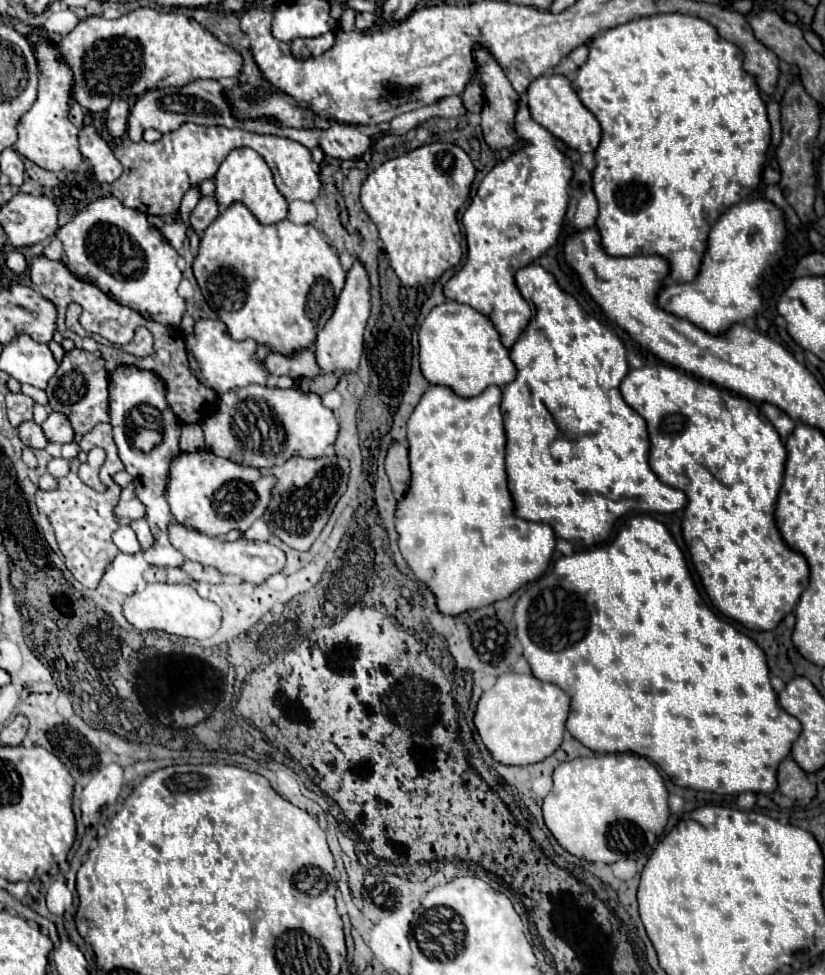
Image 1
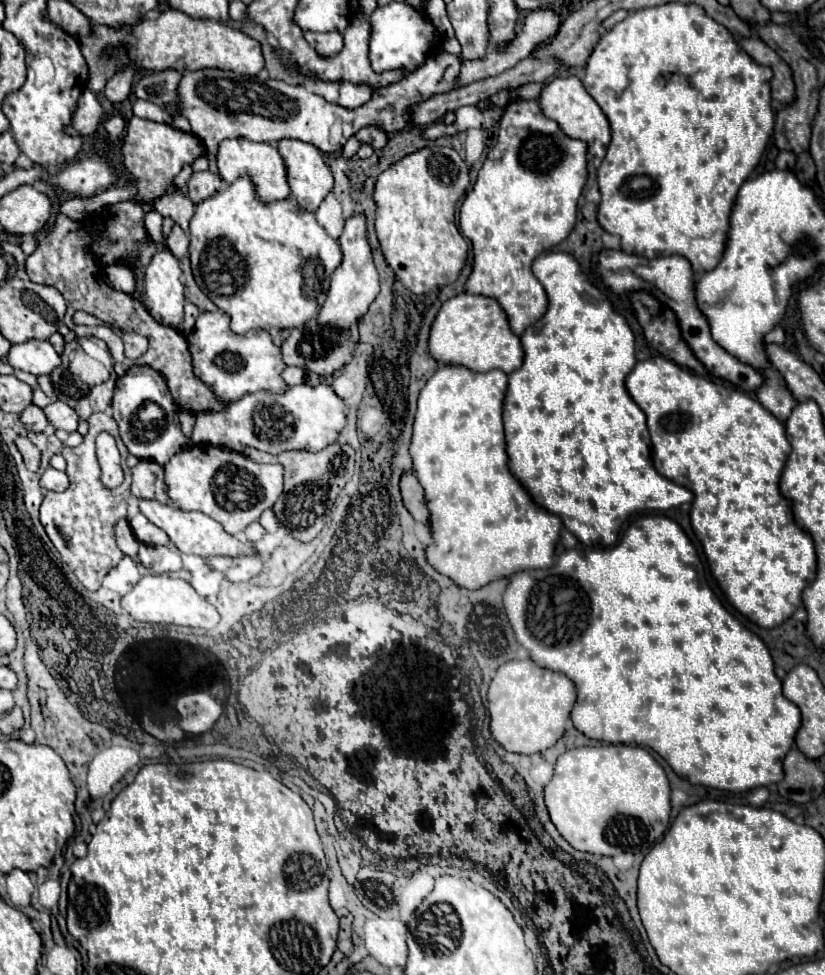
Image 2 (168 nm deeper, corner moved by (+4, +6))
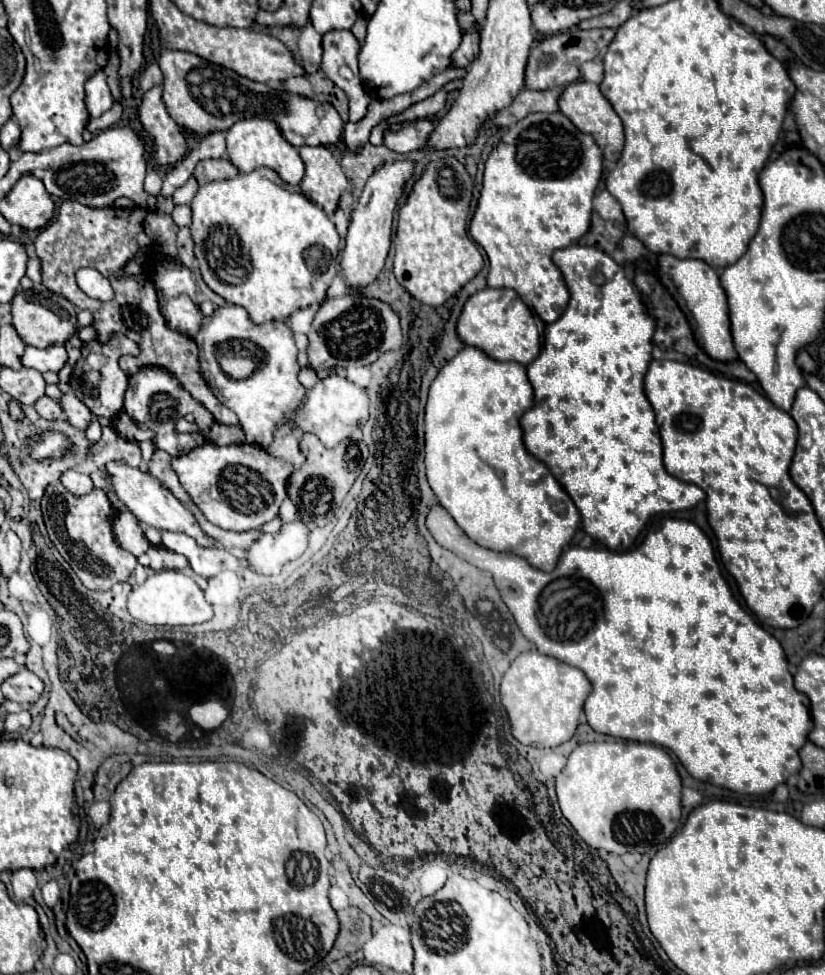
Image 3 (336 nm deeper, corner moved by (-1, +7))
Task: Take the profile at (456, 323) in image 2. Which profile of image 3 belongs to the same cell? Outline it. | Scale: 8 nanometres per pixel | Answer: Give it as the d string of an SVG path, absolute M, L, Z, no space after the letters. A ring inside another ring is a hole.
M481 289L473 293L457 319L457 337L469 345L481 349L495 361L515 361L529 365L541 351L545 323L535 317L519 295L511 289Z

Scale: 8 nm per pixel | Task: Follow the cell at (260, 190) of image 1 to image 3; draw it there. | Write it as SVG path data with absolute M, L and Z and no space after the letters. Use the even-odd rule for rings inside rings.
M241 119L227 131L227 159L241 171L251 173L259 167L273 169L285 183L299 185L305 175L305 165L293 145L289 145L269 119Z

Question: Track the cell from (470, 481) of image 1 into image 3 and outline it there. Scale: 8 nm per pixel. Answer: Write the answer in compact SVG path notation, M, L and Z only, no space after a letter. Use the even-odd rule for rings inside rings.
M463 347L457 357L437 373L429 387L425 405L425 469L439 503L471 541L497 553L515 553L535 569L553 571L579 525L579 511L569 507L569 495L549 469L535 461L523 447L519 417L531 405L533 387L521 363L501 363L489 359L475 347ZM557 503L565 503L565 513L555 509Z

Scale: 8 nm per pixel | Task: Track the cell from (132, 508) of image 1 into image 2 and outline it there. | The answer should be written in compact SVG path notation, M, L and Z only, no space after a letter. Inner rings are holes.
M140 460L132 468L132 494L138 498L154 498L162 504L172 504L164 480L164 468L154 460Z

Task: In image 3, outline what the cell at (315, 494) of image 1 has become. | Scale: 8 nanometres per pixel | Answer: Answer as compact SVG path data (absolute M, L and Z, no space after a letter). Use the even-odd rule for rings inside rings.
M303 435L299 443L299 451L305 457L305 463L293 471L287 481L289 499L295 503L299 519L309 523L323 519L323 525L331 519L331 515L339 509L341 501L345 499L347 491L351 489L357 473L361 473L361 465L367 457L367 447L359 441L347 439L341 441L335 449L325 449L315 435Z

